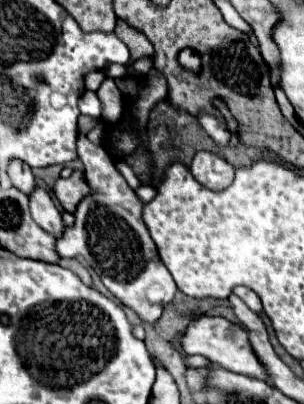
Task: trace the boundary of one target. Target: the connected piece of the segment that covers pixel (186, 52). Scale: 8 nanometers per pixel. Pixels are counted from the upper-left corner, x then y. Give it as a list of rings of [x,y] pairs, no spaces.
[[[184,49],[178,55],[179,63],[182,63],[186,69],[196,71],[200,67],[200,55],[194,53],[192,49]]]

